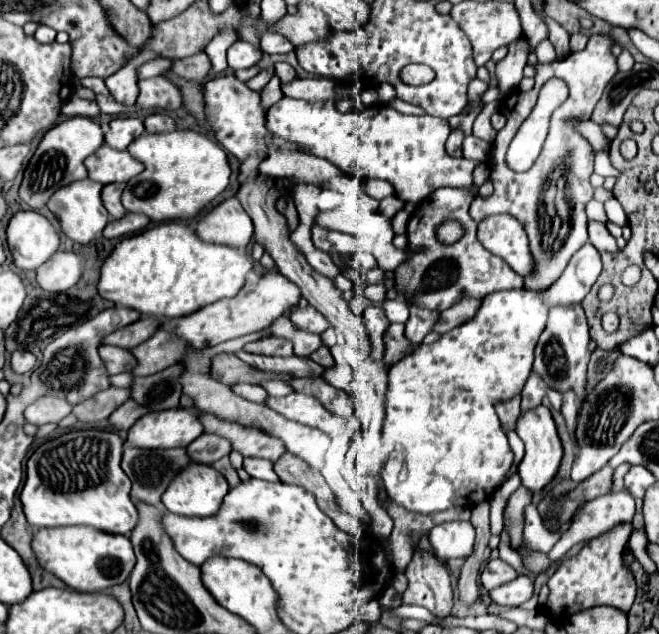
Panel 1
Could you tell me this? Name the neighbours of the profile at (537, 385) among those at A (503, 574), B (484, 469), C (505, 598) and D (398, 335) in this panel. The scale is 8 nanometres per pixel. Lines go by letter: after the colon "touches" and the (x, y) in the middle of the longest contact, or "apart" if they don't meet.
A: apart
B: touches (526, 380)
C: apart
D: apart

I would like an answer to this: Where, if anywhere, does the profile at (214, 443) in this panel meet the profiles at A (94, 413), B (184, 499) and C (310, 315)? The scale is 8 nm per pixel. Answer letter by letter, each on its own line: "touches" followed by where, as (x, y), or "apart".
A: apart
B: touches (202, 463)
C: apart

